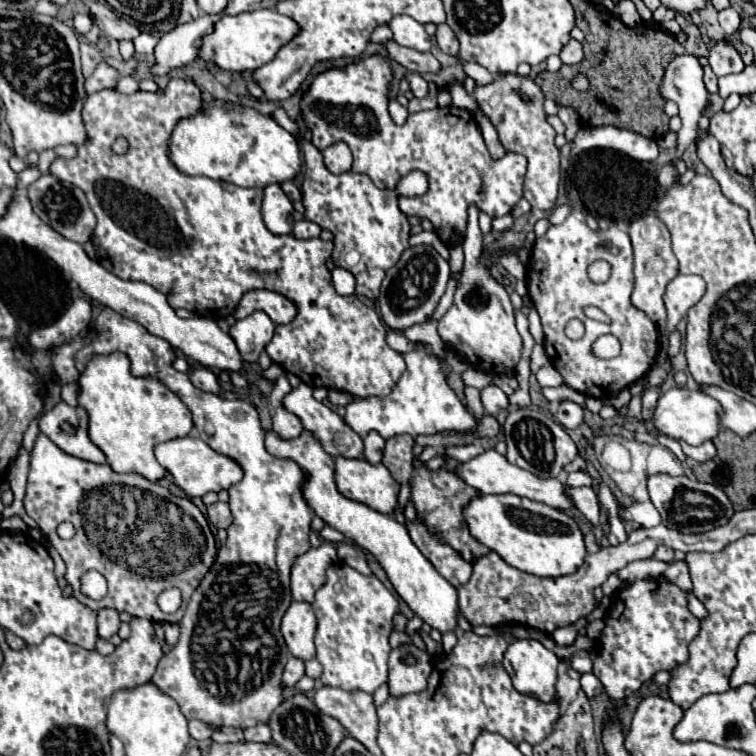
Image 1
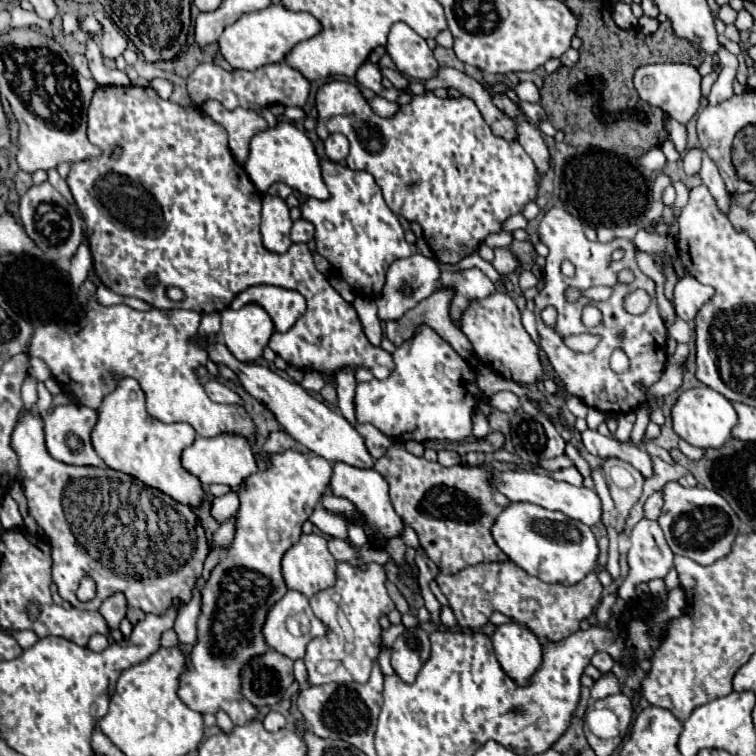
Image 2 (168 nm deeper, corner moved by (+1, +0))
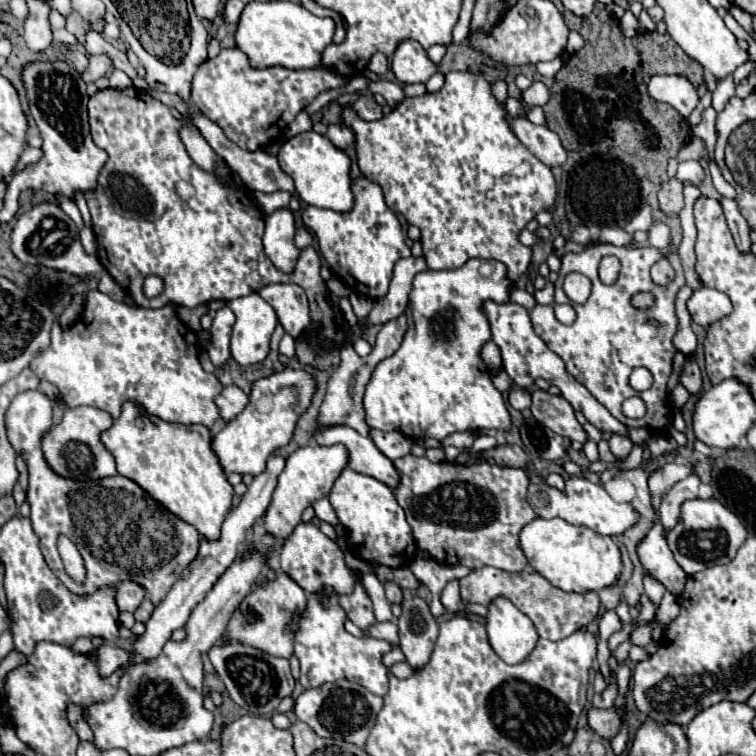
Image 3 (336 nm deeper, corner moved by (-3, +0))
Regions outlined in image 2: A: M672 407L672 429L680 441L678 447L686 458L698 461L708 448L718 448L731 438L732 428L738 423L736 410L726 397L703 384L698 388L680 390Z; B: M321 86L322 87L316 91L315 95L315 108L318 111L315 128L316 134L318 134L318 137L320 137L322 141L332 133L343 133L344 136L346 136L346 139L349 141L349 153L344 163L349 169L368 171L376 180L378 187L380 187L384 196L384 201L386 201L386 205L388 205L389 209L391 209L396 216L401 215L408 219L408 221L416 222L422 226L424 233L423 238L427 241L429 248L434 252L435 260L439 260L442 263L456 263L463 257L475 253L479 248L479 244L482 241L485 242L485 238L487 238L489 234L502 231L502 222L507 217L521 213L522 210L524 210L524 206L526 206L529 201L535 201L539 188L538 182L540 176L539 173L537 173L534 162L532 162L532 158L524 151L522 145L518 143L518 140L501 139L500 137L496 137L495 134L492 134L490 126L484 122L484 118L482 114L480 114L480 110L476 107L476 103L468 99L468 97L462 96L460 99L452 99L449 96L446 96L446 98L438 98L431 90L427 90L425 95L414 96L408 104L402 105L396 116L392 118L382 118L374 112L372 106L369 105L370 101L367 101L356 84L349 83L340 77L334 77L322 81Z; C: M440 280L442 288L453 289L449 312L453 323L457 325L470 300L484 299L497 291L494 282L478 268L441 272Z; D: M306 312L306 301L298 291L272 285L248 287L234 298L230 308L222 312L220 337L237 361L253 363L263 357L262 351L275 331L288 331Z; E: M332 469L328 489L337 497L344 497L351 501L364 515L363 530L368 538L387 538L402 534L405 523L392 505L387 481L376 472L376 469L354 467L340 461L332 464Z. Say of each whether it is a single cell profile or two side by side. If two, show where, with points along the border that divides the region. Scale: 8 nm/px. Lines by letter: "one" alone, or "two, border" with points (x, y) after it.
A: two, border (680, 440), (686, 440), (704, 450)
B: one
C: one
D: two, border (230, 308), (237, 309), (249, 302), (258, 304), (271, 319), (275, 330)
E: one

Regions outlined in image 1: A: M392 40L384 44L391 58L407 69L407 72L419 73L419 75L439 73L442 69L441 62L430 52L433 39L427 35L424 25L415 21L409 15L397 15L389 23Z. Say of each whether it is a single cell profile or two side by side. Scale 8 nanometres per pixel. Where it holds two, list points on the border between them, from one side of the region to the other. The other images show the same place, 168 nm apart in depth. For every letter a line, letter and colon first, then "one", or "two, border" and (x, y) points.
A: two, border (392, 40), (420, 52), (429, 52)

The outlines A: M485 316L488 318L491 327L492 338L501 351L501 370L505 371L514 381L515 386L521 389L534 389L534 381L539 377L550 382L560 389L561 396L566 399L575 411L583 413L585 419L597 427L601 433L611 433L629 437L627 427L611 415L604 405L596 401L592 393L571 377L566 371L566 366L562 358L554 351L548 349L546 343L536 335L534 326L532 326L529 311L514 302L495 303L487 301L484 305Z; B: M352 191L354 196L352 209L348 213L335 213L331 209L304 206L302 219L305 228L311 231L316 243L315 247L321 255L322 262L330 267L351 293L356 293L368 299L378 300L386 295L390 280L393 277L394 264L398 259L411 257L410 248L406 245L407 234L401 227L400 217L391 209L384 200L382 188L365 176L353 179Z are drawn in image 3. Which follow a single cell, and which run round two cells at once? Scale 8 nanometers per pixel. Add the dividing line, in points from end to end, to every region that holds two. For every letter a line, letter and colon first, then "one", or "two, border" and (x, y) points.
A: one
B: one

